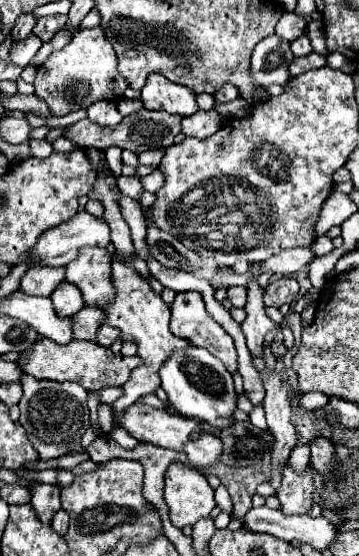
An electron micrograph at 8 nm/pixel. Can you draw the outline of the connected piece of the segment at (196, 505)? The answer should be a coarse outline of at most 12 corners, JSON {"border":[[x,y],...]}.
{"border":[[181,462],[165,472],[173,526],[193,526],[217,506],[207,478]]}

